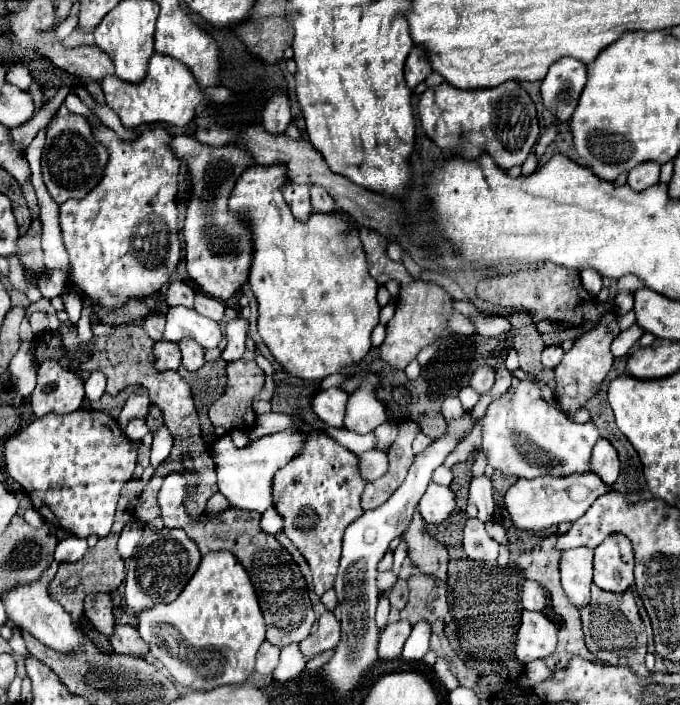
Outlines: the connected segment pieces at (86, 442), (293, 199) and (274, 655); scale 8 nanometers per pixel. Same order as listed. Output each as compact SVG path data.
M75 410L71 414L47 414L31 422L25 430L17 432L5 442L5 470L27 492L33 508L45 522L69 530L77 538L97 534L105 538L111 532L115 506L121 488L131 480L137 464L137 448L141 442L129 440L115 418L99 410Z
M287 184L283 188L283 196L285 196L285 202L289 204L289 208L297 220L307 222L307 218L311 218L313 206L309 200L309 188L293 188L291 184Z
M263 642L257 654L257 666L255 672L261 676L273 676L273 670L279 664L279 648L275 648L269 642Z

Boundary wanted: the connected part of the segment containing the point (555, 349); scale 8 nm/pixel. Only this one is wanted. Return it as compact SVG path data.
M547 346L543 350L543 366L545 368L555 368L563 358L563 348L561 346Z

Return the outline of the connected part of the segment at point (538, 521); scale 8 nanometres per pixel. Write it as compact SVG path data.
M593 472L571 474L571 476L541 476L541 478L519 478L505 494L505 506L511 514L511 520L521 530L543 530L549 526L557 526L561 522L575 522L581 518L591 504L609 492L607 484L599 480Z

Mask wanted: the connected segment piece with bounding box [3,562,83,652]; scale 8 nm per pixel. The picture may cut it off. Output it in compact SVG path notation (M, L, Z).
M53 562L53 566L35 584L25 584L11 592L5 592L3 604L7 608L9 620L13 620L21 630L31 632L39 642L43 642L59 652L73 652L75 648L79 648L83 644L83 634L75 628L71 616L67 616L63 606L59 602L53 602L47 596L47 582L51 582L51 576L55 572L57 572L57 562Z

